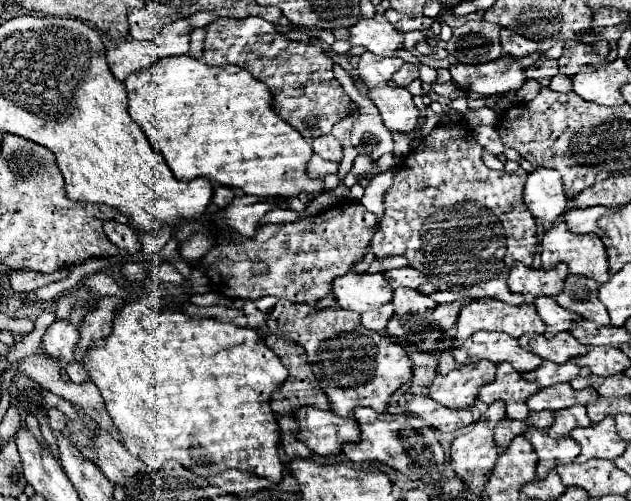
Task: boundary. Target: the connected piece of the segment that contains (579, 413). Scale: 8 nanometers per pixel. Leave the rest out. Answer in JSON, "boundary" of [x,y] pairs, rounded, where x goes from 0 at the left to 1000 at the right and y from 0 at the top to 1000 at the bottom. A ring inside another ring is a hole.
{"boundary":[[[927,810],[892,814],[892,822],[876,822],[876,830],[880,830],[880,842],[876,842],[876,850],[867,854],[867,866],[873,874],[895,874],[895,870],[902,870],[902,862],[908,854],[933,850],[937,846]]]}

